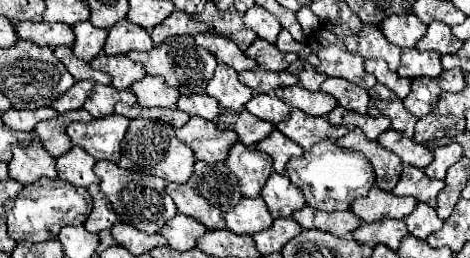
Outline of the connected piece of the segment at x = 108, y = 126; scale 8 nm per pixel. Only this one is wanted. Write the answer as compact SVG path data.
M107 115L93 119L91 123L71 123L67 137L73 145L83 147L97 161L107 159L117 163L121 157L121 141L129 127L129 119L123 115Z

